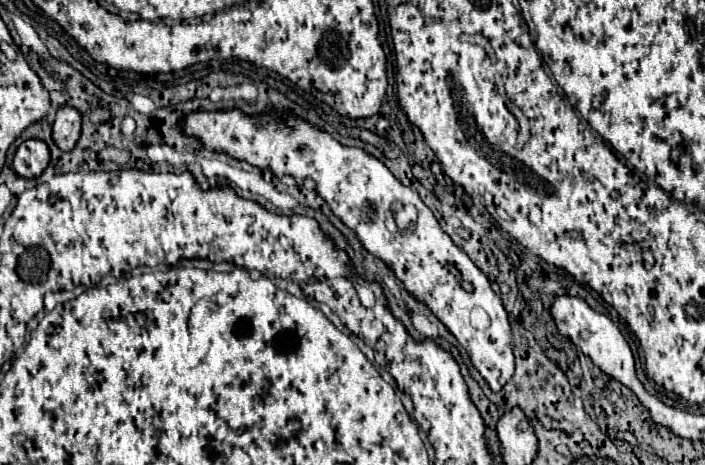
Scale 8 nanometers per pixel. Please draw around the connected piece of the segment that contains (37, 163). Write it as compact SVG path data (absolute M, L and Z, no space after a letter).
M28 139L14 155L14 171L24 179L36 179L50 163L50 151L44 141Z

